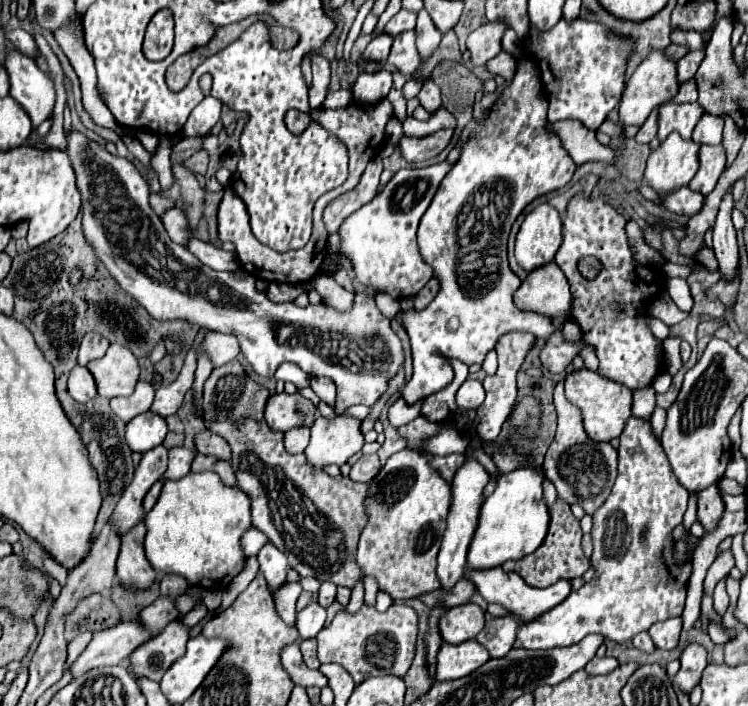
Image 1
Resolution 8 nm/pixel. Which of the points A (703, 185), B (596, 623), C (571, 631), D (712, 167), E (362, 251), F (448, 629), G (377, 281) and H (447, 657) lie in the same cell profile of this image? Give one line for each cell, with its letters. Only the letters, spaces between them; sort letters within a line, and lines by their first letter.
A D
B C
E G
F
H

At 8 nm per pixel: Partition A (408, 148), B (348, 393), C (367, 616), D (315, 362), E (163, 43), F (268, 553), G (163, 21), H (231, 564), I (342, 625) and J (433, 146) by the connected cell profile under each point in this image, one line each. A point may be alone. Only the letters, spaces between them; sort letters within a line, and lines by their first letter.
A J
B D
C I
E G
F
H

